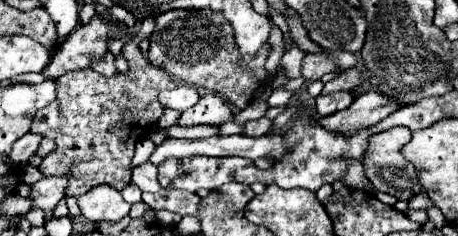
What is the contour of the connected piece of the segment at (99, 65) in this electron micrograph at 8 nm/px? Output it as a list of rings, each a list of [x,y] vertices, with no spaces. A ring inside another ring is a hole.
[[[107,52],[107,54],[105,54],[105,58],[95,60],[95,62],[93,62],[93,70],[95,70],[95,72],[99,72],[99,74],[105,74],[105,76],[113,76],[113,74],[117,74],[113,54],[111,54],[111,52]]]

